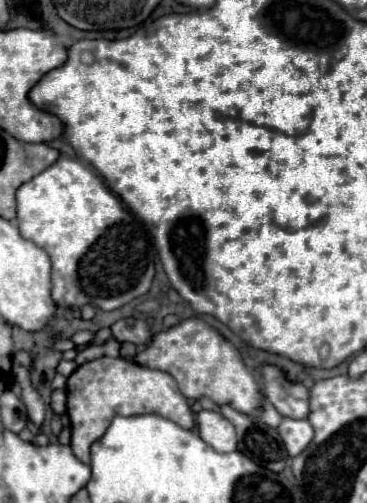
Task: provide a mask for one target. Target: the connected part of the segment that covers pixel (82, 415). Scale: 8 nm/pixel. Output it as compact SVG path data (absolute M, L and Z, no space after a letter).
M101 356L79 366L67 378L67 416L71 420L71 450L73 454L89 464L89 448L99 440L113 416L135 416L135 414L161 414L181 428L193 428L193 414L179 394L175 380L161 370L139 366L125 358Z

